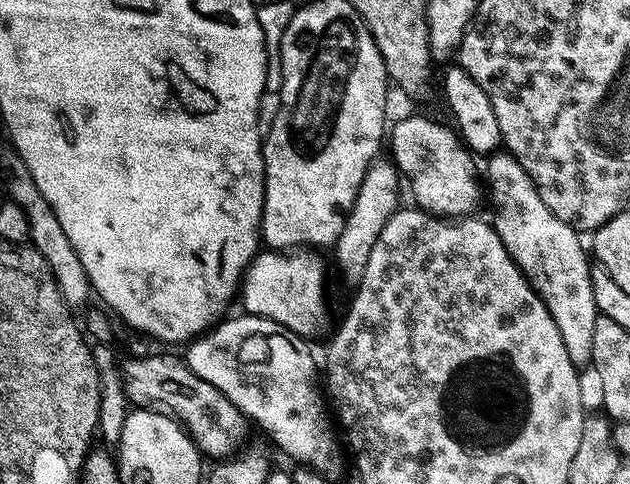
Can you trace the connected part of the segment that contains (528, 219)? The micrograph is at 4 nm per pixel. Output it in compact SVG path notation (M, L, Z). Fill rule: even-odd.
M498 151L486 161L489 161L485 165L485 177L489 180L487 201L489 197L490 203L497 208L491 216L493 229L547 307L551 319L555 319L555 327L559 327L559 335L563 335L563 347L567 347L571 363L578 367L588 366L593 359L591 339L595 336L595 319L599 311L591 292L591 261L586 246L585 249L581 246L578 230L556 217L547 203L543 203L527 171L523 171L508 151Z

